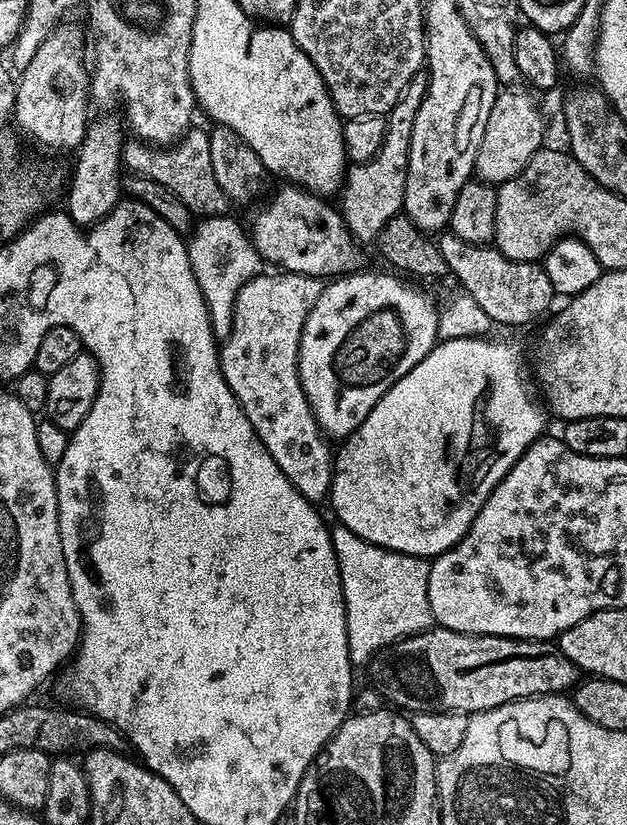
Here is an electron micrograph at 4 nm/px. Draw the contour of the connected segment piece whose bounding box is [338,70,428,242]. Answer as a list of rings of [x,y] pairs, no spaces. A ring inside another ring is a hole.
[[[427,71],[416,72],[414,78],[410,78],[398,102],[394,102],[392,109],[386,113],[386,134],[382,138],[378,154],[361,164],[352,164],[345,171],[344,182],[338,193],[338,207],[346,226],[357,241],[375,241],[386,226],[386,222],[401,215],[406,194],[410,134],[414,134],[414,118],[418,118],[418,106],[422,106],[427,85]]]

